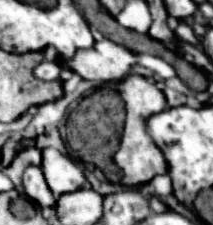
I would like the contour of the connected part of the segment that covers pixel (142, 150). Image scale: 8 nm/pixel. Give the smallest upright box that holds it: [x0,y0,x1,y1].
[114,75,168,187]

